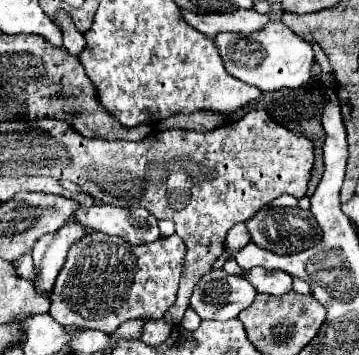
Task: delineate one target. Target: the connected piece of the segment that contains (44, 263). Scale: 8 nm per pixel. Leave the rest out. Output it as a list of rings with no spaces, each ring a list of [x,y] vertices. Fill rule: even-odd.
[[[70,220],[66,226],[62,226],[54,234],[46,234],[44,238],[40,238],[40,242],[36,242],[32,250],[32,258],[38,272],[36,288],[40,290],[40,294],[46,296],[48,290],[54,286],[56,274],[60,272],[60,266],[64,264],[68,248],[72,246],[72,242],[76,242],[76,238],[82,238],[84,234],[86,234],[84,226]]]

